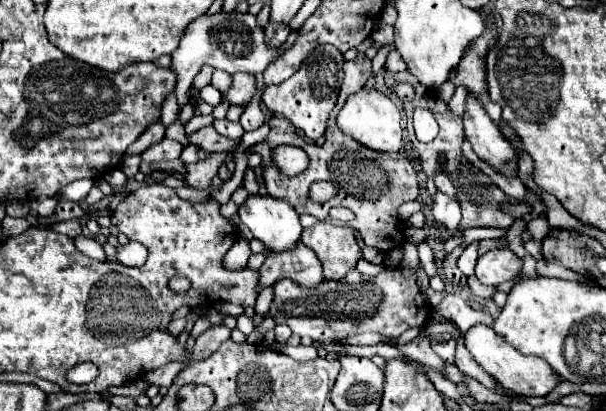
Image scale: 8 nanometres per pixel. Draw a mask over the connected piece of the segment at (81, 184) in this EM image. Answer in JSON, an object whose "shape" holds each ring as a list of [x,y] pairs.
{"shape":[[[92,179],[77,180],[65,186],[60,194],[65,201],[77,202],[85,199],[93,185]]]}

